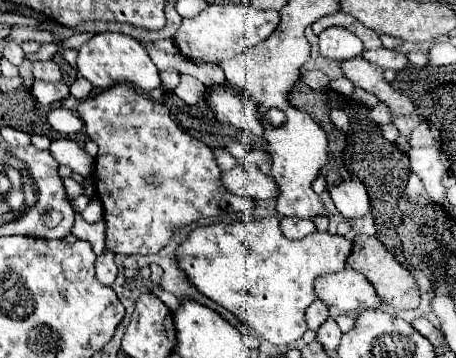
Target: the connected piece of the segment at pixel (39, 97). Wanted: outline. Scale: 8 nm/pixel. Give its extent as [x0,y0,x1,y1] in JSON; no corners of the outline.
[31,79,69,109]

